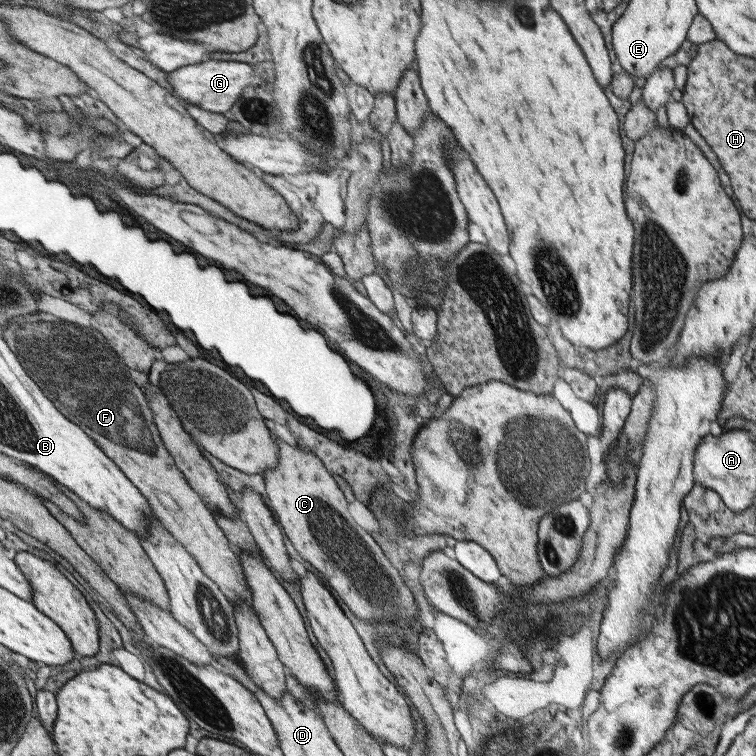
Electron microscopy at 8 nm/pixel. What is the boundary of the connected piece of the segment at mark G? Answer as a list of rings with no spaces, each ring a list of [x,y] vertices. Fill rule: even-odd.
[[[207,59],[199,64],[176,68],[169,73],[167,80],[172,84],[169,90],[180,100],[189,101],[189,104],[194,104],[206,111],[225,114],[241,96],[243,88],[258,81],[256,77],[254,78],[254,72],[249,63]]]

